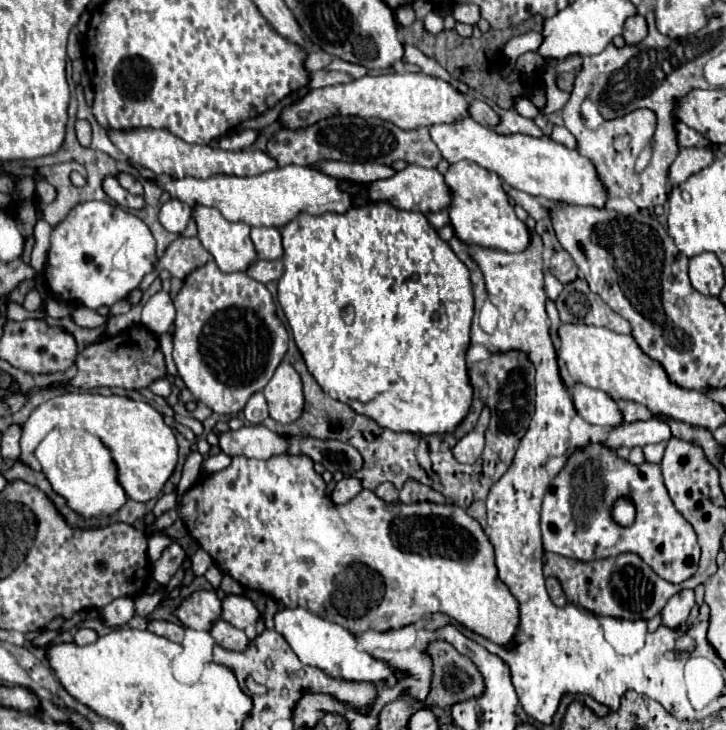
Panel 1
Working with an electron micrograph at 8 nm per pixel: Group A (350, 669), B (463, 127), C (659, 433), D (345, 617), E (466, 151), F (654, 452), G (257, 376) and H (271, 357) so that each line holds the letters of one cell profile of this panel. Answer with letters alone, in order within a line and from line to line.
A
B E
C
D
F
G H

